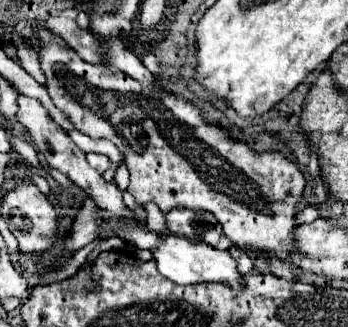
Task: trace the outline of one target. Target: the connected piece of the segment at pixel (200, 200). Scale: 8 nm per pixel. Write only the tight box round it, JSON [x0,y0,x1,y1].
[30,26,306,272]

